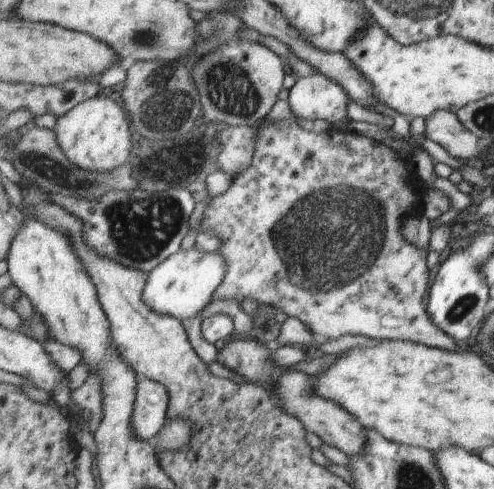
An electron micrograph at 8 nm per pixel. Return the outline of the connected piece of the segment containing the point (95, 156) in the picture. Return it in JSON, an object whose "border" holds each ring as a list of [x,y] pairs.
{"border":[[[108,92],[80,102],[73,110],[60,116],[55,132],[64,153],[83,170],[109,172],[118,169],[129,162],[134,152],[131,122],[125,108],[115,100],[115,95]]]}

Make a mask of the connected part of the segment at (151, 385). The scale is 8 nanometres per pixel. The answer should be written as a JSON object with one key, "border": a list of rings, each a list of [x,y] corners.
{"border":[[[147,377],[139,378],[132,418],[135,434],[140,439],[153,441],[166,424],[169,405],[170,394],[162,382]]]}

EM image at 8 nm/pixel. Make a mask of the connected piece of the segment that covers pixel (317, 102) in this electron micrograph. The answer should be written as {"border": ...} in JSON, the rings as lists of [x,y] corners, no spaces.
{"border":[[[323,73],[297,79],[287,99],[295,117],[327,120],[331,125],[347,117],[347,91]]]}

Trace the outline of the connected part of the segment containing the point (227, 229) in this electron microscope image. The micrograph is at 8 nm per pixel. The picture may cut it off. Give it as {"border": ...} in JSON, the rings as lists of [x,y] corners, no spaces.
{"border":[[[295,118],[275,121],[271,126],[261,127],[256,139],[257,148],[254,159],[247,170],[235,177],[226,193],[216,196],[206,206],[202,230],[220,238],[222,243],[218,250],[226,259],[228,266],[226,276],[221,281],[213,299],[234,298],[240,304],[247,298],[254,298],[260,306],[274,314],[282,312],[285,317],[294,316],[298,318],[316,338],[320,339],[339,338],[341,334],[349,334],[349,336],[359,334],[367,336],[367,338],[411,341],[441,350],[455,350],[455,340],[433,326],[427,320],[428,316],[425,316],[425,312],[421,308],[421,296],[427,290],[427,280],[429,280],[427,264],[425,264],[427,249],[418,249],[411,246],[399,232],[399,224],[415,208],[415,202],[417,202],[415,194],[411,192],[409,184],[405,182],[405,178],[407,178],[407,170],[403,166],[405,160],[399,159],[393,150],[381,143],[373,142],[366,136],[356,135],[344,130],[344,128],[330,128],[325,132],[317,133],[315,130],[307,130],[307,126],[299,126],[295,122]]]}

